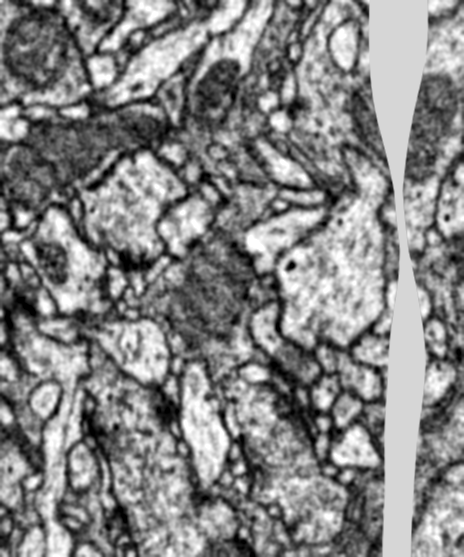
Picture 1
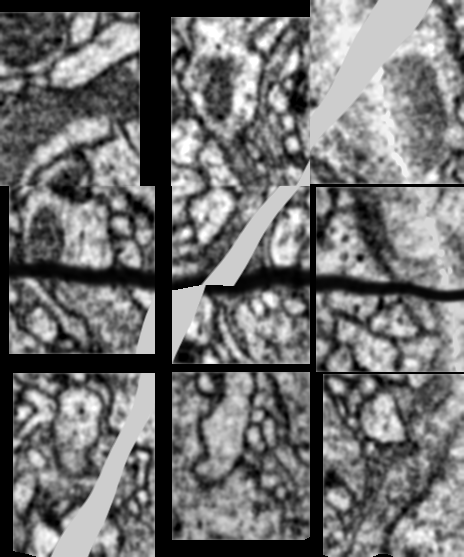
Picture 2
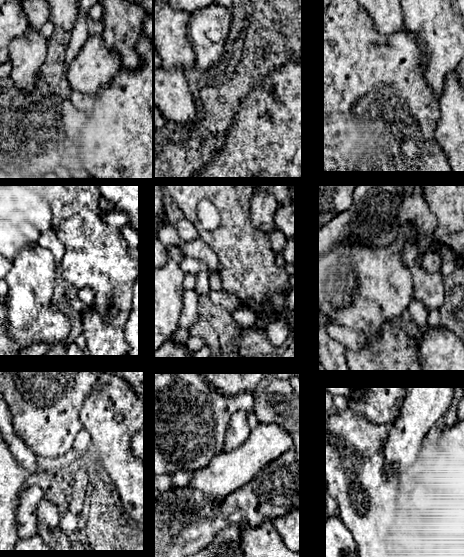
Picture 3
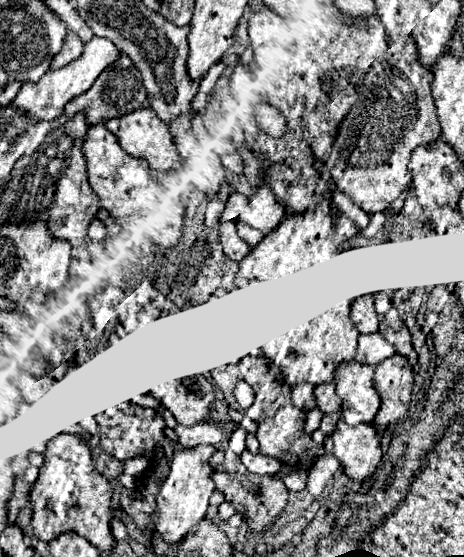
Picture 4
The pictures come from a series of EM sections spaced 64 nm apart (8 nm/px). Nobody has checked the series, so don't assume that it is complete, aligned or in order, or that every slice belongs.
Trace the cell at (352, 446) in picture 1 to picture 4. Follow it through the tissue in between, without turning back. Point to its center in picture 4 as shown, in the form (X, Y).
(358, 448)

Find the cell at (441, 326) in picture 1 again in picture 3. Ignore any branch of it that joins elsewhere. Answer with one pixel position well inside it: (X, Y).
(50, 532)

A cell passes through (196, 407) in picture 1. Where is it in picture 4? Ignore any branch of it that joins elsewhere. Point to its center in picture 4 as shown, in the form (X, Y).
(182, 499)

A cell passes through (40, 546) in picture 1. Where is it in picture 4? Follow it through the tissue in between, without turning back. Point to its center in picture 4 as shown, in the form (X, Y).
(13, 545)

